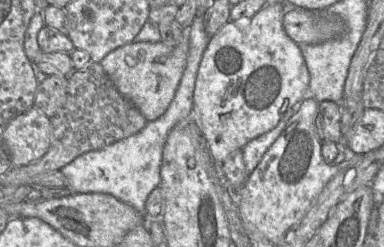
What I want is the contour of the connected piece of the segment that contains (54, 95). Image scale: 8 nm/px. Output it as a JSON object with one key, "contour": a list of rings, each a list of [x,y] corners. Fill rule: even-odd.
{"contour":[[[51,75],[38,83],[34,106],[47,117],[53,117],[63,106],[68,87],[68,77]]]}

